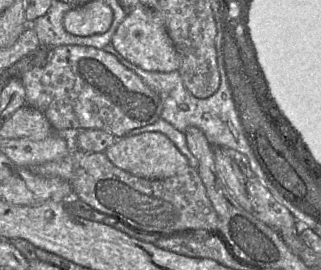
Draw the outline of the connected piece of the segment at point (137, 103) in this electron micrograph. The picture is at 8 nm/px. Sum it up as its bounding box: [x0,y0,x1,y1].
[21,45,161,138]

